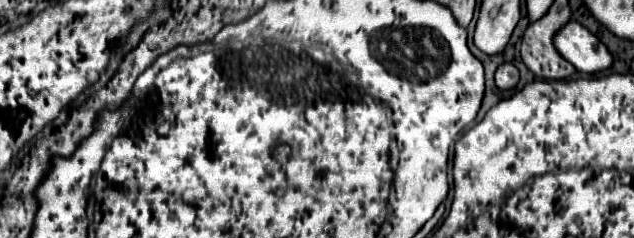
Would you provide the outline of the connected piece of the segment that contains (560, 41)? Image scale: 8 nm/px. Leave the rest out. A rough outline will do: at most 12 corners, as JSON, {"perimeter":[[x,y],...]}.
{"perimeter":[[575,20],[553,44],[579,72],[595,74],[613,62],[609,50]]}

